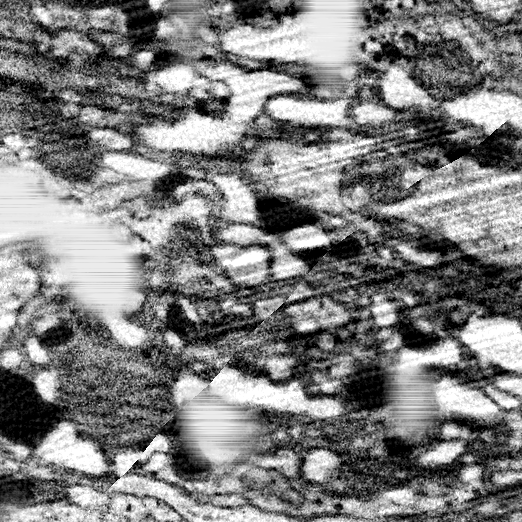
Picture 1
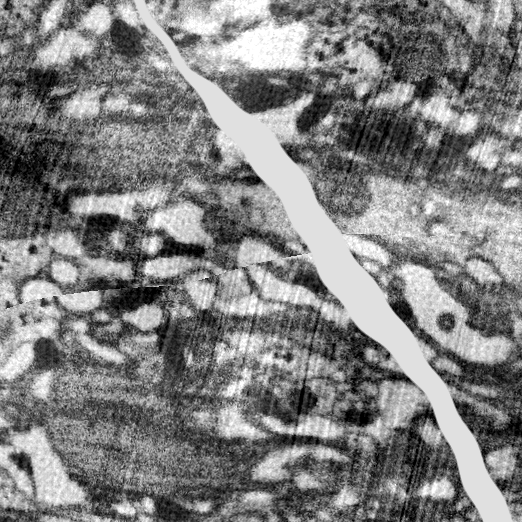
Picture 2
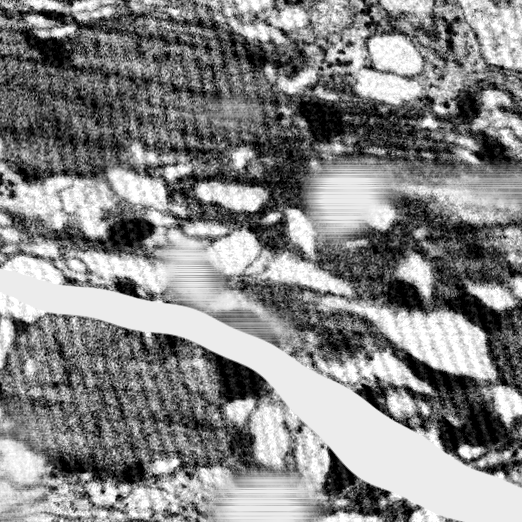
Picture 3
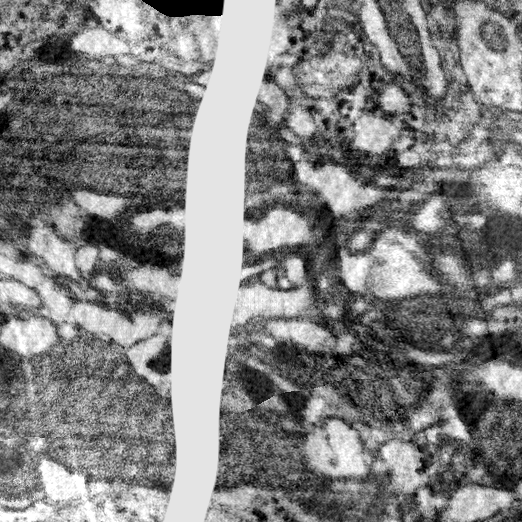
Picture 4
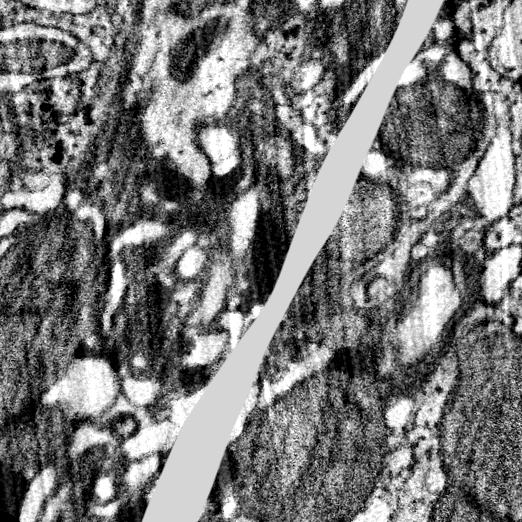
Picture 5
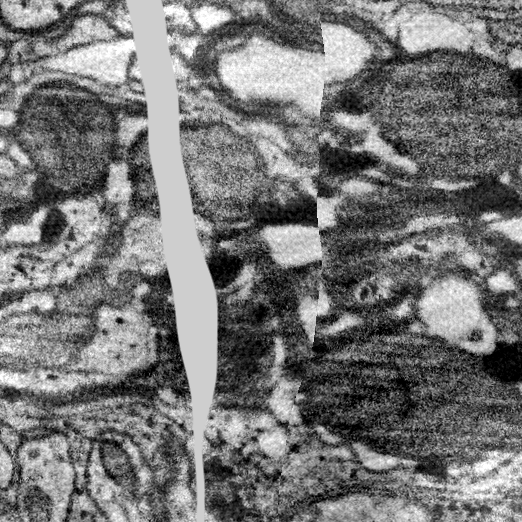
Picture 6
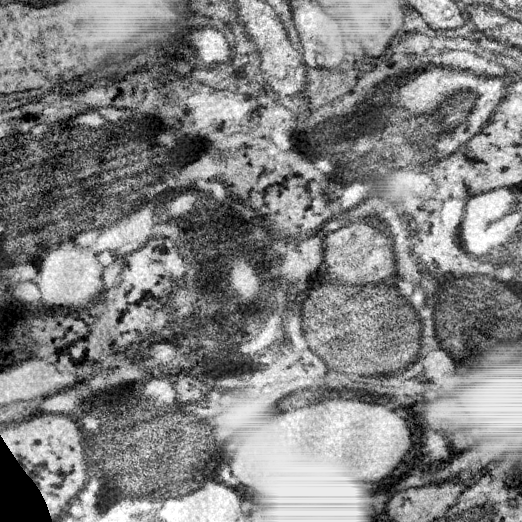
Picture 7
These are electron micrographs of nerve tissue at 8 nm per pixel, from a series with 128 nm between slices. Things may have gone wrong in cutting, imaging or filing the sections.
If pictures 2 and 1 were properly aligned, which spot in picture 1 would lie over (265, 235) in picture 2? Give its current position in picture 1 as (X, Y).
(318, 212)

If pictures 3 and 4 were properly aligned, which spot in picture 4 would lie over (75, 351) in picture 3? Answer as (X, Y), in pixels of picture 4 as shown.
(78, 376)

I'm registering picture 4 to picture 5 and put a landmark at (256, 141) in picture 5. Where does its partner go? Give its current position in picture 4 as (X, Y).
(392, 306)

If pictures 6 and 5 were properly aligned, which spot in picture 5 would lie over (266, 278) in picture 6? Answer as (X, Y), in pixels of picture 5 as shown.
(209, 223)

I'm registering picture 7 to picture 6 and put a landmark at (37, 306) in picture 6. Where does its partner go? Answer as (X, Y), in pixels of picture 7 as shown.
(446, 147)

